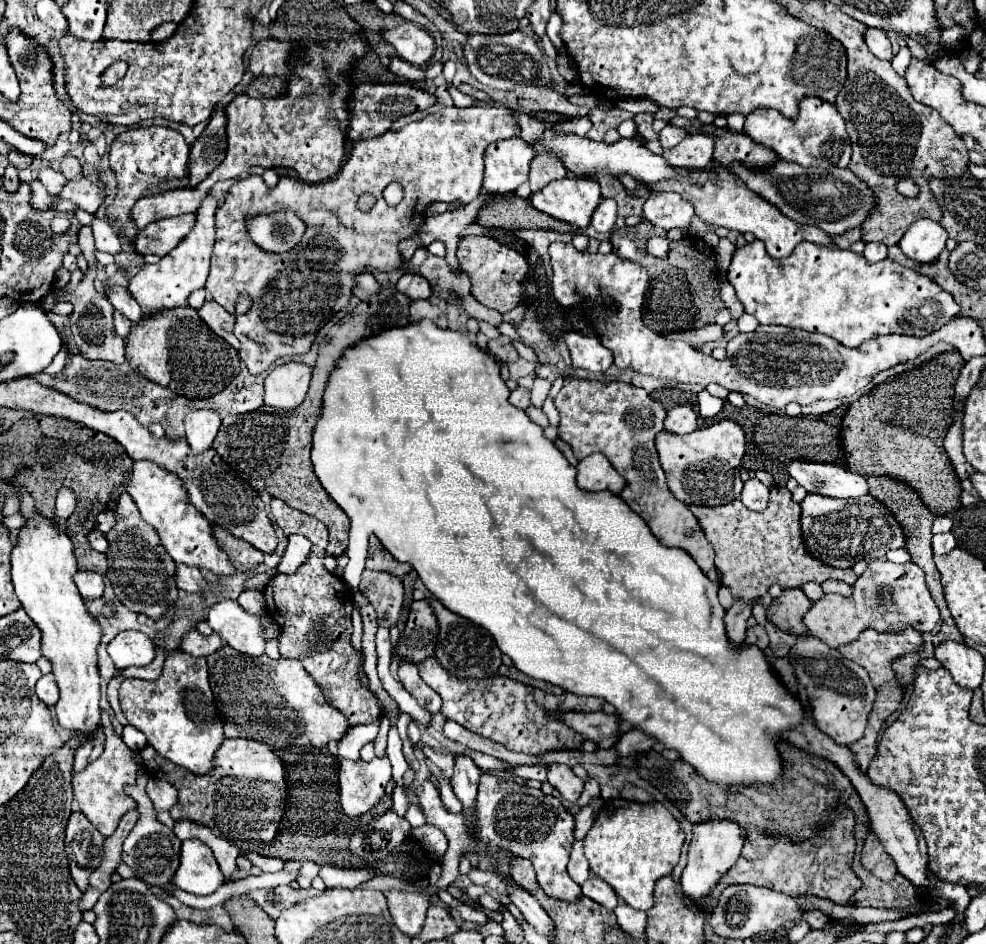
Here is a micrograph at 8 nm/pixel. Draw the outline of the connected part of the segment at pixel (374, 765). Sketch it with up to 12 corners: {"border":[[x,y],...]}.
{"border":[[388,758],[342,760],[342,812],[366,814],[384,796]]}

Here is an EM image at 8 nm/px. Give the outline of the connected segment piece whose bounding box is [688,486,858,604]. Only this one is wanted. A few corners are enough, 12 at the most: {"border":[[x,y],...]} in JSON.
{"border":[[770,490],[740,500],[694,506],[716,550],[720,584],[752,604],[772,584],[854,584],[802,542],[800,504]]}

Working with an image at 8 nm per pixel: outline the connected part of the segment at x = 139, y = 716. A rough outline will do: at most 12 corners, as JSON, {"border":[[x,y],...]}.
{"border":[[174,650],[120,708],[160,756],[214,768],[224,732],[204,656]]}

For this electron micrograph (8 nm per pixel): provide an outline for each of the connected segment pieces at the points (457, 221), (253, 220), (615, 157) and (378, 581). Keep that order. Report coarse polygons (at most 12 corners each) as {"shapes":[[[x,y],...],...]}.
{"shapes":[[[482,192],[460,210],[428,216],[414,238],[400,242],[402,260],[434,240],[456,258],[460,230],[476,222],[482,204],[496,194]],[[290,210],[246,218],[260,250],[298,246],[306,224]],[[546,130],[536,154],[572,174],[628,172],[640,182],[676,170],[636,138],[616,144]],[[364,570],[360,592],[378,626],[392,628],[404,602],[400,578]]]}

